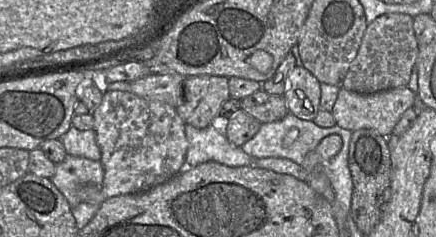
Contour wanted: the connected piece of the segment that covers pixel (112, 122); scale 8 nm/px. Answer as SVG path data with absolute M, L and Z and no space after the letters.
M107 90L92 115L96 142L104 169L101 191L104 197L148 191L179 174L185 168L188 141L185 123L176 108L131 92Z

